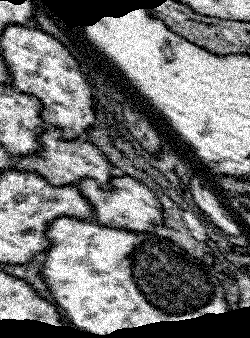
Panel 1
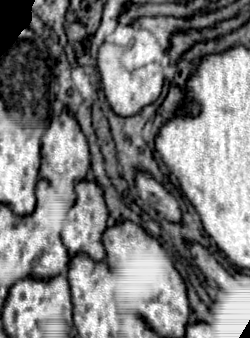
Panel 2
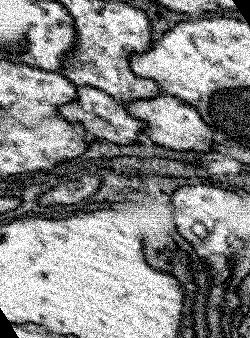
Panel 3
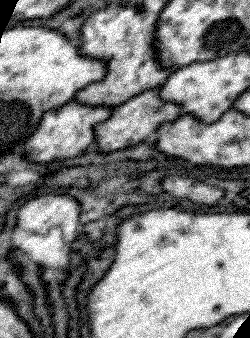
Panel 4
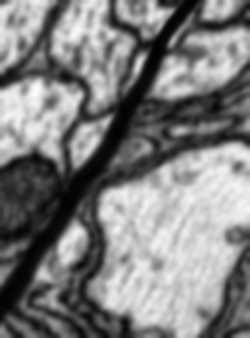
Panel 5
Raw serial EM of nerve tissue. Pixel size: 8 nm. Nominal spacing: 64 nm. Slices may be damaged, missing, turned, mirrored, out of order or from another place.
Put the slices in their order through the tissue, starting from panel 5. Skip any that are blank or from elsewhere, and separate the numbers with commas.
5, 1, 2, 3, 4

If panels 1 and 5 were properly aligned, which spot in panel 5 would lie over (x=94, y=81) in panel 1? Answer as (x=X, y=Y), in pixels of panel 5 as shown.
(x=180, y=111)

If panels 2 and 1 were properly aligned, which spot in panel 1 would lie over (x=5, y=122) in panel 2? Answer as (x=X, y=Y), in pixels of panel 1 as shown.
(x=129, y=282)

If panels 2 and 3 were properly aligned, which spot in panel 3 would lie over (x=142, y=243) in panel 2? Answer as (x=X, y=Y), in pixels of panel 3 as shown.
(x=50, y=153)

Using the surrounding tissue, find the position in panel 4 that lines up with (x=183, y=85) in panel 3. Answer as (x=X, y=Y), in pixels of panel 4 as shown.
(x=59, y=91)

